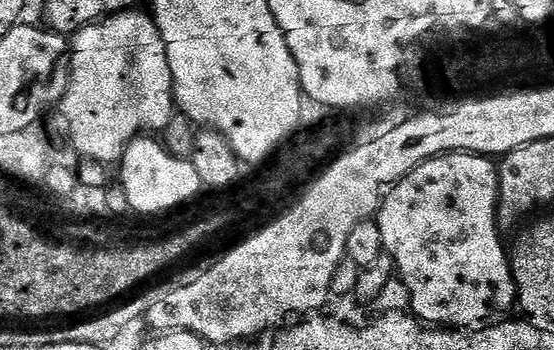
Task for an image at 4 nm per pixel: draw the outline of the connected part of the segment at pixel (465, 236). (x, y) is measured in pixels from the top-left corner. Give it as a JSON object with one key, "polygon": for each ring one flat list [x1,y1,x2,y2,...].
{"polygon":[[441,154,438,158,431,158,421,163,417,169,411,171,406,178,402,178,383,200,383,205,377,215,377,221,381,228,381,240,386,253,390,254,395,262,398,277,408,286,412,296,410,313,424,324,430,324,435,328,454,328,457,330,474,331,484,324,490,323,494,314,503,314,510,306,517,302,515,293,515,278,511,274,511,260,508,247,503,247,499,239,501,223,499,221,499,171,496,163,490,157,482,154]]}

